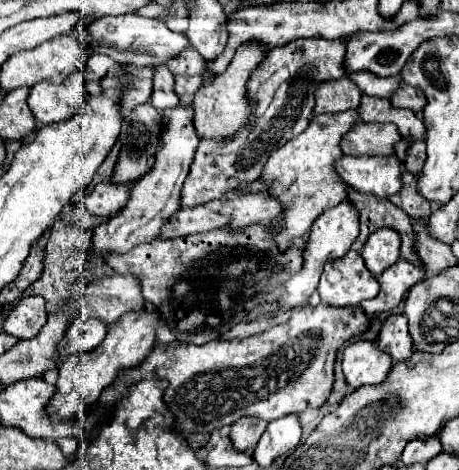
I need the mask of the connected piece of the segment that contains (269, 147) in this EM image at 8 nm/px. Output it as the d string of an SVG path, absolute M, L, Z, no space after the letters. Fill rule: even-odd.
M311 38L311 40L293 40L285 46L271 48L267 58L261 62L261 66L255 68L249 80L249 92L257 92L259 86L267 84L269 78L277 70L287 70L289 76L277 86L273 92L273 100L269 108L261 114L249 120L227 144L215 144L215 142L201 142L195 154L195 160L191 164L189 176L183 184L181 192L181 206L193 208L207 202L217 202L225 190L235 188L241 180L251 182L261 176L261 170L271 156L273 150L281 148L287 140L295 138L303 130L307 130L311 112L315 106L315 90L321 82L343 78L345 66L341 66L341 58L345 58L345 38L337 40L325 40L325 38Z

